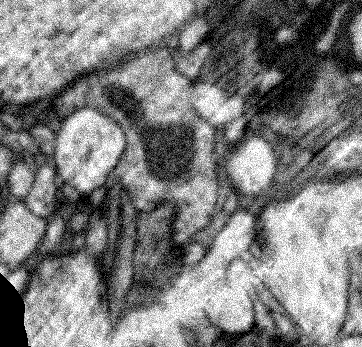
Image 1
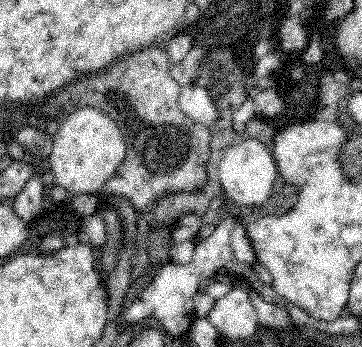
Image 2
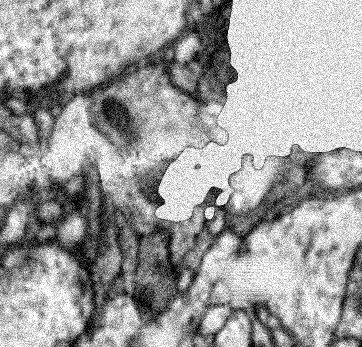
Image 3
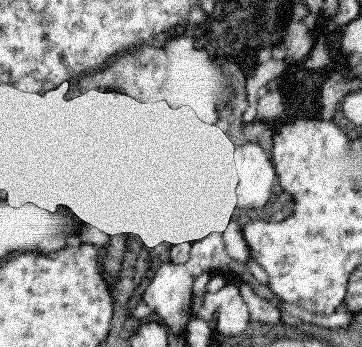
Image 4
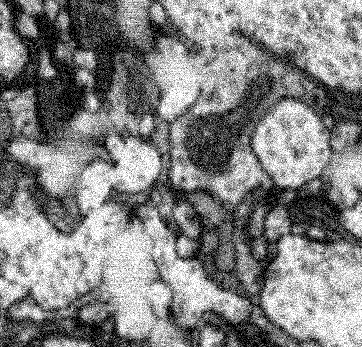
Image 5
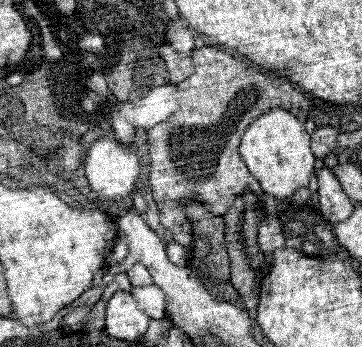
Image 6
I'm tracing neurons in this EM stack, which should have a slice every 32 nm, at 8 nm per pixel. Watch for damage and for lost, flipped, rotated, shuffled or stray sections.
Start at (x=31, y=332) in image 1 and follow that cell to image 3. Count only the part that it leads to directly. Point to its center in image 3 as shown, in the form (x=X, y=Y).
(x=41, y=298)

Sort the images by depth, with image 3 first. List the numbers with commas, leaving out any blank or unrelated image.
3, 1, 6, 5, 2, 4

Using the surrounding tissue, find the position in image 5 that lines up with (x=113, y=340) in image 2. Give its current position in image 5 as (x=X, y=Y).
(x=249, y=323)

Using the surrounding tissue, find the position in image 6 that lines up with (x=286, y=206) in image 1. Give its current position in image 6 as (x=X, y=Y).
(x=77, y=212)

